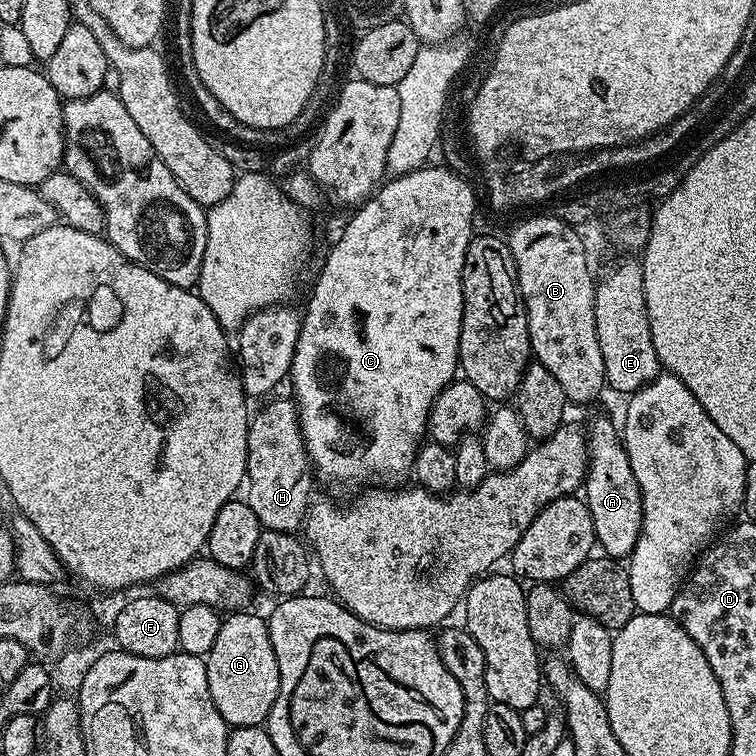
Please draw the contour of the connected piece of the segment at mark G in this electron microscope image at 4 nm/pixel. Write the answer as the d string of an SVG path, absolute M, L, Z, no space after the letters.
M237 610L225 615L220 621L218 638L214 638L214 646L204 660L206 666L206 682L210 686L210 698L222 714L222 718L232 728L260 726L265 723L274 706L274 698L278 698L278 658L274 658L274 646L270 642L268 621L262 615L255 616L252 610Z

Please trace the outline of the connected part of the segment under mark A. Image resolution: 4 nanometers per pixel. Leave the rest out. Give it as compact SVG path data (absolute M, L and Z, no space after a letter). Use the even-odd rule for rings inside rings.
M596 416L592 425L587 425L589 438L588 475L582 485L582 496L594 518L594 534L603 555L609 558L627 558L642 530L642 490L634 470L630 470L630 458L624 453L618 428L604 416Z

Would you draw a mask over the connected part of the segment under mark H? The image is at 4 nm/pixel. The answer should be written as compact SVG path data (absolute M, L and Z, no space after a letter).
M269 399L269 404L249 419L246 499L261 529L296 534L305 527L314 500L314 469L304 445L304 435L300 433L300 413L296 410L295 399L287 399Z

